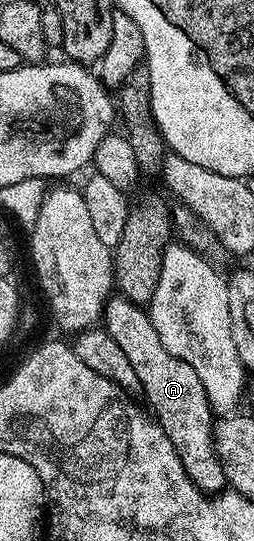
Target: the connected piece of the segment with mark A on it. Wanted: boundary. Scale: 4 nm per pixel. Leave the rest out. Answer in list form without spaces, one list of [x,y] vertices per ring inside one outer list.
[[[113,294],[105,300],[102,327],[105,332],[110,334],[110,338],[114,338],[114,342],[118,342],[118,346],[126,353],[126,358],[130,361],[134,374],[138,374],[139,391],[144,392],[145,398],[148,399],[147,407],[150,409],[151,415],[156,423],[162,426],[166,438],[170,438],[170,442],[182,462],[182,470],[186,470],[190,482],[194,482],[194,486],[198,486],[198,490],[205,494],[225,491],[228,479],[222,470],[222,462],[218,458],[212,441],[214,413],[206,398],[202,378],[198,378],[198,374],[194,374],[194,366],[186,366],[186,362],[182,362],[182,358],[174,358],[174,354],[170,354],[170,350],[166,350],[166,346],[162,346],[162,338],[158,334],[158,330],[154,330],[151,315],[141,305],[130,302],[125,296]]]

